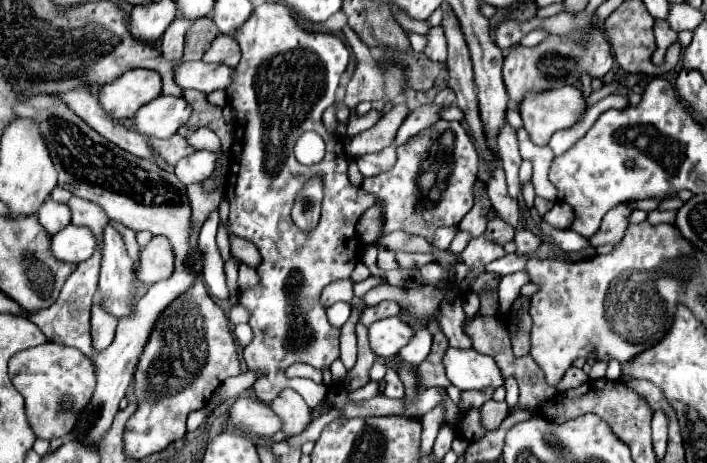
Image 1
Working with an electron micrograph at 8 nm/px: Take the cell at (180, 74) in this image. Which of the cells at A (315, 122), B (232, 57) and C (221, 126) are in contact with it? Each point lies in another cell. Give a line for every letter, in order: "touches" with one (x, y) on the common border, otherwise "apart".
A: touches (230, 80)
B: touches (218, 63)
C: touches (196, 89)

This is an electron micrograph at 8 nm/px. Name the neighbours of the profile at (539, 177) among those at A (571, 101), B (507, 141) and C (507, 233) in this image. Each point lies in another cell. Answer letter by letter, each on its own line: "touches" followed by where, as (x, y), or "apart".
A: touches (531, 139)
B: touches (518, 146)
C: apart

